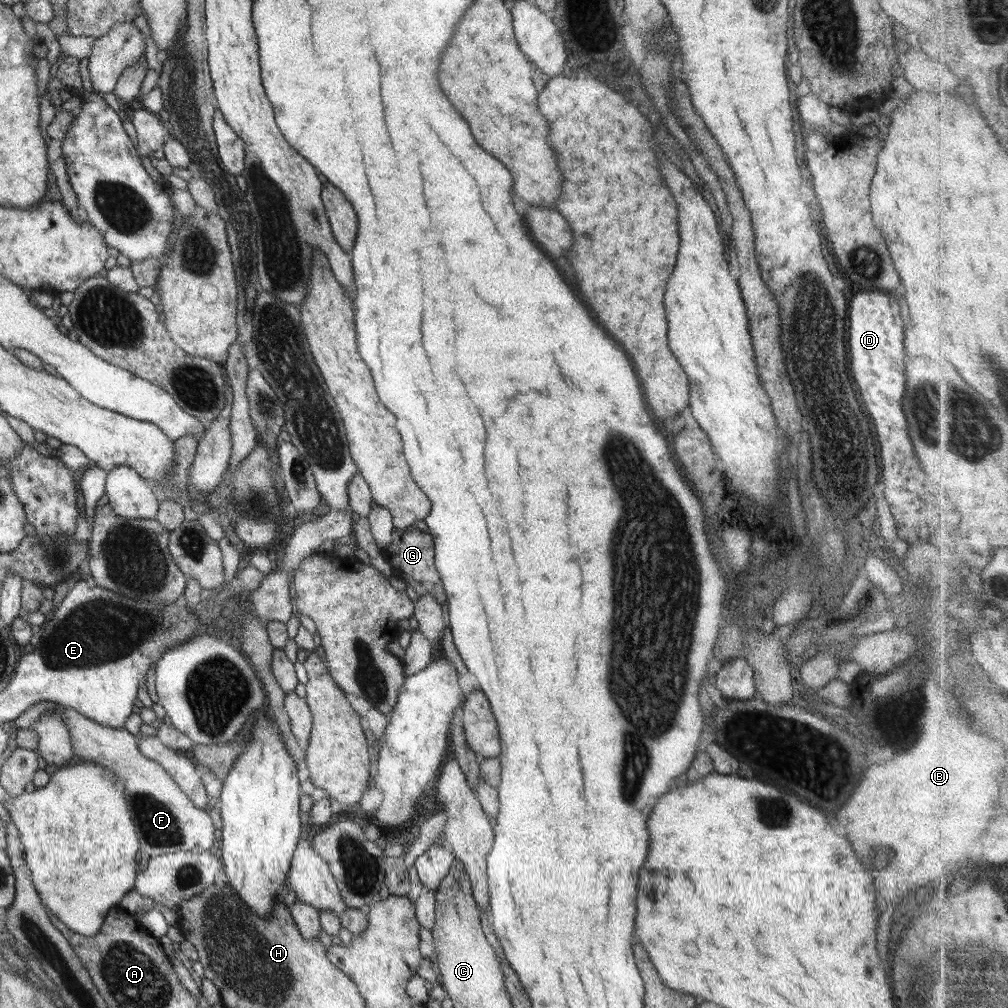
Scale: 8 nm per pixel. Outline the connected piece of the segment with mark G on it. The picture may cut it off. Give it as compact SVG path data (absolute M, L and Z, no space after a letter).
M412 526L404 532L393 530L391 536L391 546L379 549L391 570L397 570L404 584L411 586L418 597L421 594L431 594L437 604L445 604L446 596L438 572L434 567L433 540L428 531L420 531L415 526Z

